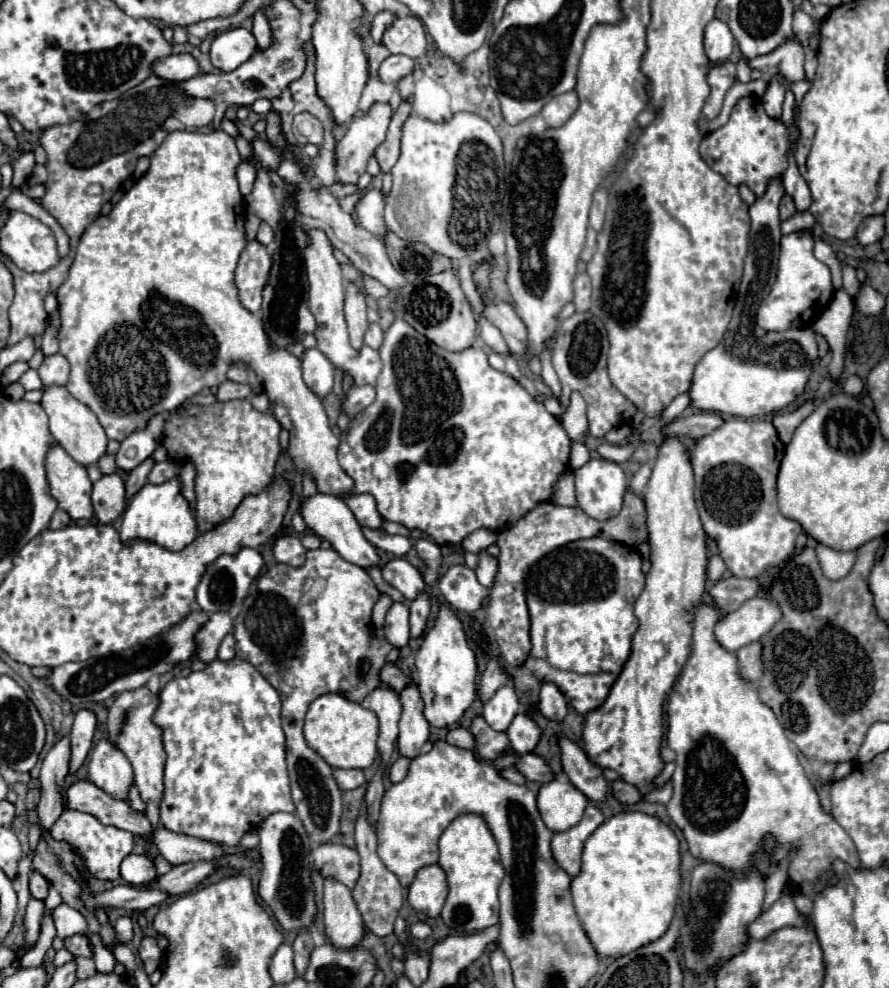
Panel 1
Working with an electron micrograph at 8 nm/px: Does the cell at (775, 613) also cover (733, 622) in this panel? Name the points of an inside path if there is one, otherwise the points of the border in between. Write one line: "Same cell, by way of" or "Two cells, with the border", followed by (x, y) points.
Same cell, by way of (756, 623)

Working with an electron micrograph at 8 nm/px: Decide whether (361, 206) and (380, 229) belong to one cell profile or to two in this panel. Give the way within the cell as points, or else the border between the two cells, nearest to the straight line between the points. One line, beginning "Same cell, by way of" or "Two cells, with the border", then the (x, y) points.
Same cell, by way of (370, 217)

